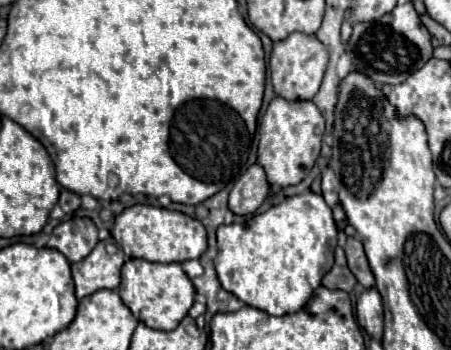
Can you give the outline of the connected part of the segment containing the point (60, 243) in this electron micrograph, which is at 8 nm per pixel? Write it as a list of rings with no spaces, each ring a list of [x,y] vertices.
[[[73,216],[55,226],[47,246],[59,250],[69,262],[79,262],[95,248],[97,242],[99,238],[95,224],[89,218]]]

